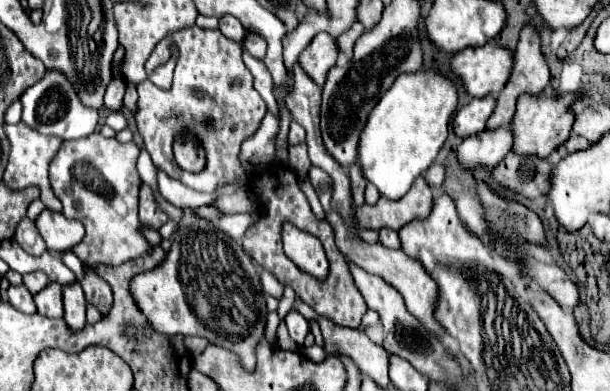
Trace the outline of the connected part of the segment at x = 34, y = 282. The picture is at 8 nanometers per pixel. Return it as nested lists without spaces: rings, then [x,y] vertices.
[[[27,273],[25,277],[25,287],[29,289],[29,293],[31,295],[35,295],[35,293],[39,293],[41,289],[45,289],[47,287],[47,283],[49,283],[49,279],[45,277],[45,273]]]

